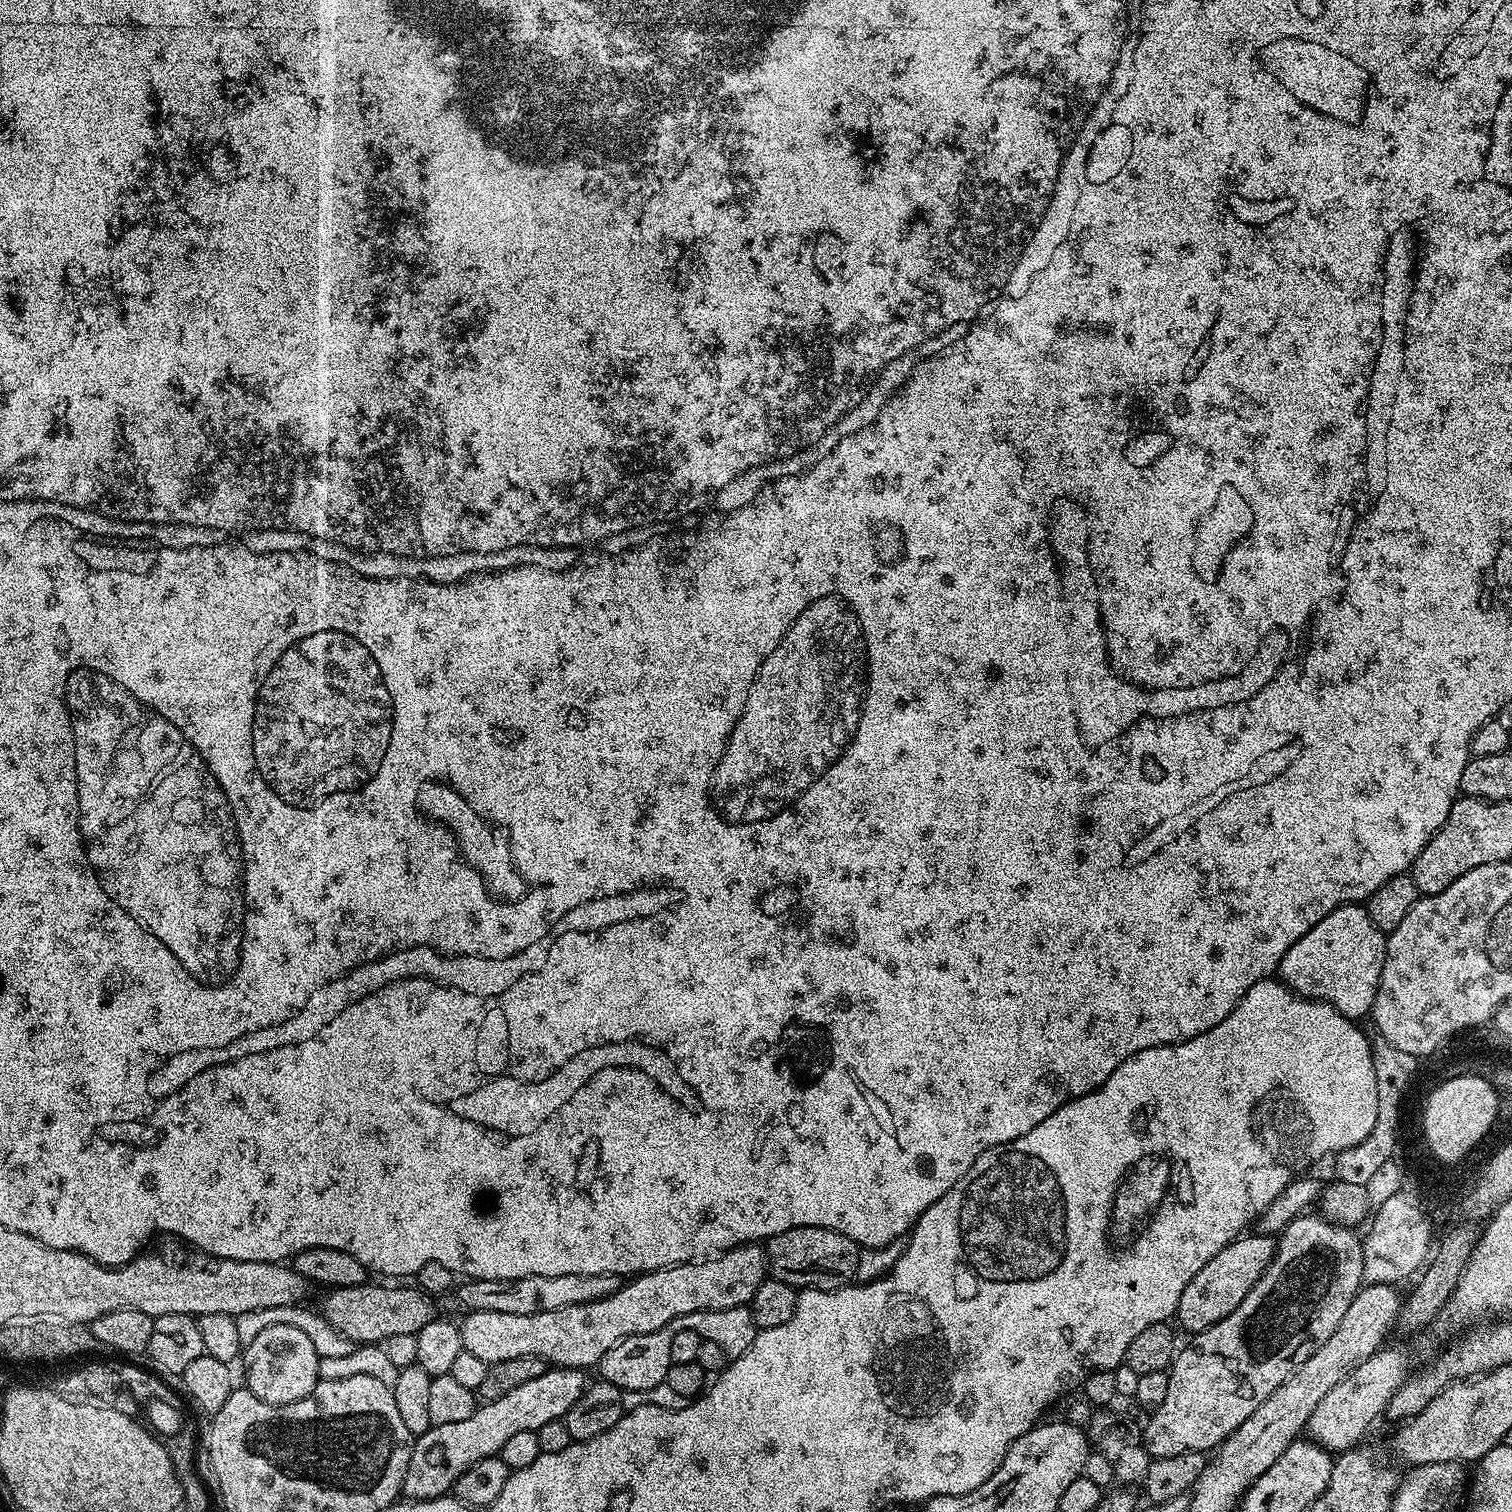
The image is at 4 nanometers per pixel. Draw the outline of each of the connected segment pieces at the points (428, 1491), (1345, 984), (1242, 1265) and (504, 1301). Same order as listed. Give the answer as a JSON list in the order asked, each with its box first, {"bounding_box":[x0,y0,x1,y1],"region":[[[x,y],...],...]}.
[{"bounding_box":[403,1367,585,1500],"region":[[[549,1367],[538,1378],[522,1382],[518,1390],[502,1394],[502,1398],[481,1403],[462,1422],[434,1424],[424,1433],[415,1437],[410,1454],[410,1466],[406,1470],[403,1495],[409,1500],[433,1500],[447,1496],[455,1489],[458,1478],[487,1456],[498,1456],[502,1446],[518,1430],[535,1432],[546,1422],[563,1420],[564,1415],[584,1396],[585,1373],[578,1368]]]},{"bounding_box":[1278,903,1387,1021],"region":[[[1363,903],[1344,904],[1326,914],[1318,926],[1302,934],[1286,950],[1278,976],[1298,995],[1309,1000],[1324,1000],[1346,1018],[1359,1021],[1360,1016],[1367,1017],[1372,1011],[1387,953],[1386,933],[1374,926],[1367,907]]]},{"bounding_box":[1176,1235,1277,1334],"region":[[[1241,1235],[1239,1240],[1234,1240],[1222,1250],[1218,1250],[1218,1254],[1214,1254],[1214,1258],[1210,1258],[1210,1262],[1206,1262],[1206,1266],[1202,1266],[1198,1274],[1194,1274],[1190,1286],[1182,1290],[1182,1298],[1176,1307],[1178,1321],[1180,1320],[1181,1326],[1188,1334],[1201,1332],[1222,1322],[1226,1314],[1242,1306],[1242,1298],[1246,1298],[1250,1290],[1254,1290],[1262,1274],[1272,1265],[1276,1245],[1277,1241],[1271,1236]]]},{"bounding_box":[454,1274,621,1314],"region":[[[534,1274],[513,1280],[469,1279],[455,1289],[454,1297],[464,1307],[465,1313],[494,1310],[498,1314],[546,1314],[562,1310],[562,1306],[578,1306],[594,1302],[598,1298],[606,1298],[617,1292],[621,1283],[621,1277],[610,1274]]]}]

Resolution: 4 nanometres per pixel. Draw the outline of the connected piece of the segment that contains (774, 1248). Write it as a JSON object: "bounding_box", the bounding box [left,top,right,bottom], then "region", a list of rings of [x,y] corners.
{"bounding_box":[767,1226,860,1292],"region":[[[814,1226],[791,1228],[767,1240],[768,1271],[771,1279],[786,1282],[791,1288],[821,1288],[831,1292],[833,1288],[851,1285],[856,1280],[860,1249],[859,1244],[846,1238],[846,1234],[838,1234],[838,1230]]]}

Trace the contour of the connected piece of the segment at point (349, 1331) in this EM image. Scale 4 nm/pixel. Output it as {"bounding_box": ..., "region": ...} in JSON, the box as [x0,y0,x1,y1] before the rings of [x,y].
{"bounding_box":[322,1282,437,1345],"region":[[[369,1282],[350,1286],[349,1288],[333,1288],[324,1300],[322,1315],[338,1334],[352,1341],[353,1345],[379,1345],[384,1340],[392,1340],[395,1336],[415,1337],[431,1320],[437,1319],[437,1301],[428,1293],[415,1286],[409,1288],[375,1288]]]}

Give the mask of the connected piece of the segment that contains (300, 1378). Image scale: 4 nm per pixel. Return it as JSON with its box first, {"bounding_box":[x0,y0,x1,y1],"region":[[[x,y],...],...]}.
{"bounding_box":[243,1326,320,1404],"region":[[[266,1326],[254,1342],[243,1349],[244,1364],[243,1383],[262,1402],[271,1404],[289,1404],[298,1402],[298,1398],[306,1398],[310,1390],[314,1390],[319,1376],[320,1356],[314,1350],[314,1342],[298,1326]]]}

